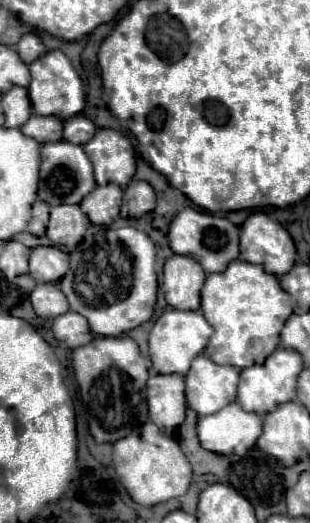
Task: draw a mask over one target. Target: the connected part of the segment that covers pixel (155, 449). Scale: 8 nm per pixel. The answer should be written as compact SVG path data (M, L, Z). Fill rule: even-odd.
M146 421L142 427L134 429L128 437L114 443L114 469L126 487L128 495L138 505L156 505L172 497L180 497L188 491L192 481L192 467L182 453L180 445L164 435L152 421Z

